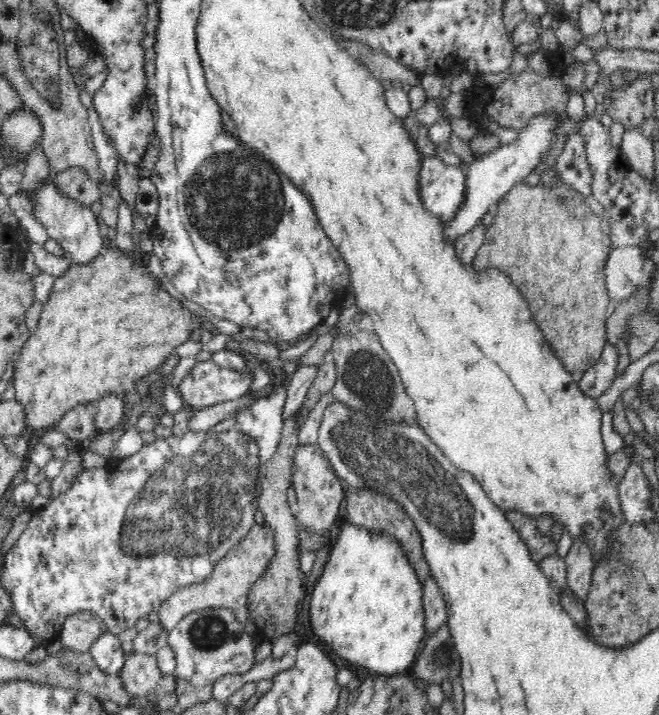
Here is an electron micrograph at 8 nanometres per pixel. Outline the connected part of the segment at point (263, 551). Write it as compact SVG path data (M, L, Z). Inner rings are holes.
M255 523L243 540L217 563L206 581L194 582L179 588L162 602L157 610L159 624L164 627L166 633L170 633L178 625L178 622L191 612L209 607L226 607L232 609L236 620L245 625L249 619L248 593L254 582L267 569L268 562L274 557L275 546L271 528L265 523Z

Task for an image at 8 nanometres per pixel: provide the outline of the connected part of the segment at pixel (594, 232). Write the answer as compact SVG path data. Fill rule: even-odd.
M561 180L551 187L542 183L531 186L517 182L496 202L493 221L484 234L484 244L478 248L471 263L476 272L496 266L506 273L522 296L528 300L530 313L544 333L544 339L564 364L576 383L598 363L606 338L606 306L609 296L605 287L605 264L610 252L610 223L596 215L582 193Z

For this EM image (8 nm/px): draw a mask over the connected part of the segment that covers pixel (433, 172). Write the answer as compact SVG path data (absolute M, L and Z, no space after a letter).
M438 156L420 158L420 201L432 215L448 222L464 202L466 175L457 166L445 164Z

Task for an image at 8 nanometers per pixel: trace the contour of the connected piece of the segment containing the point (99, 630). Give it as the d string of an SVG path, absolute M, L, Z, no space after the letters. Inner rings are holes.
M81 610L65 618L59 639L72 651L88 653L92 643L106 632L106 624L97 613Z

